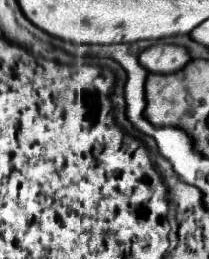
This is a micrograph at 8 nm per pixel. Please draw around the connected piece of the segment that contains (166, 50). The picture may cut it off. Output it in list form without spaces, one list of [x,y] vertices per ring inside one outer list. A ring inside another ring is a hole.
[[[156,43],[140,53],[140,63],[150,73],[176,73],[190,61],[188,49],[180,45]]]

